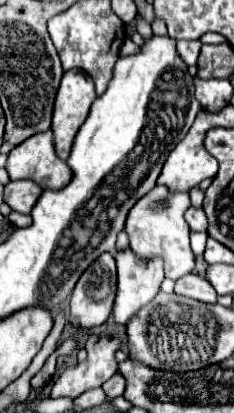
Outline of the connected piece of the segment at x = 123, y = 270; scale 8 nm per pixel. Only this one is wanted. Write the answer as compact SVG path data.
M131 248L117 250L117 298L113 316L119 324L127 324L127 318L139 310L139 306L151 302L163 282L163 260L143 260L133 254Z

